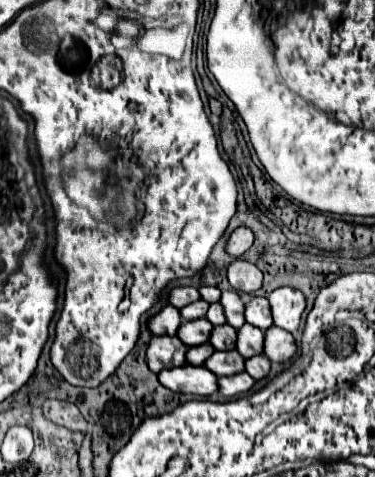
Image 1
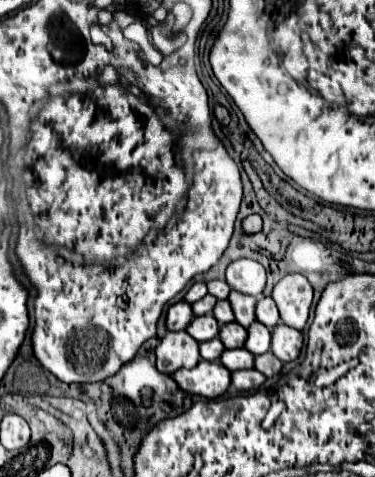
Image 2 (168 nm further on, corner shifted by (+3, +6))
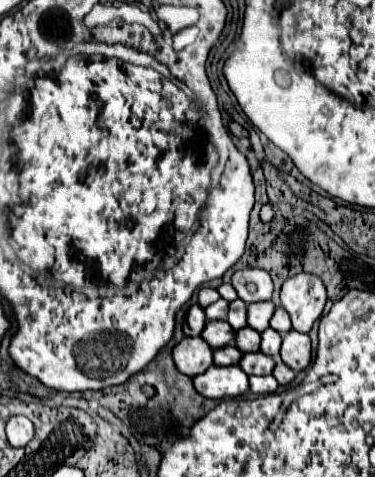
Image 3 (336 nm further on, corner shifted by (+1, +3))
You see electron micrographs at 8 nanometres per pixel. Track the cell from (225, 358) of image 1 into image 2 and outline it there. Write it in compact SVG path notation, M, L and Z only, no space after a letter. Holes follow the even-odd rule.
M238 348L238 350L224 350L222 356L220 356L220 362L230 370L240 370L240 368L252 368L254 364L254 354L246 352L244 348Z

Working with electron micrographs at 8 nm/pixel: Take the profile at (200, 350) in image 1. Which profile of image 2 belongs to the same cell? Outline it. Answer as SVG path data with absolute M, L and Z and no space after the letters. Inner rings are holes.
M214 338L214 340L208 340L208 342L200 344L200 356L204 360L218 360L222 350L224 350L224 346L222 346L220 338Z

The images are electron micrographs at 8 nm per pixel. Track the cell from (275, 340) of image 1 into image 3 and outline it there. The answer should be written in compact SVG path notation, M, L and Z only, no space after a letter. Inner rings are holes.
M288 331L284 335L284 341L282 341L280 357L290 369L304 371L312 361L310 337L304 333L298 333L298 331Z

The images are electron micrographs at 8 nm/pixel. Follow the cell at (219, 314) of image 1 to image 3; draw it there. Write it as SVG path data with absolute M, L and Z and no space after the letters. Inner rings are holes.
M236 299L236 301L230 303L228 323L232 325L234 331L238 331L238 329L242 329L242 327L248 325L248 321L246 321L246 307L248 307L248 305L246 305L242 299Z

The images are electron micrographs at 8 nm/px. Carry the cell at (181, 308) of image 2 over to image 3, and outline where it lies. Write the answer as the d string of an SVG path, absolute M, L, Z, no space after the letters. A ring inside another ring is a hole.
M192 305L188 315L186 315L186 323L184 323L184 335L188 337L198 337L202 333L202 329L206 327L206 315L204 309L200 305Z

